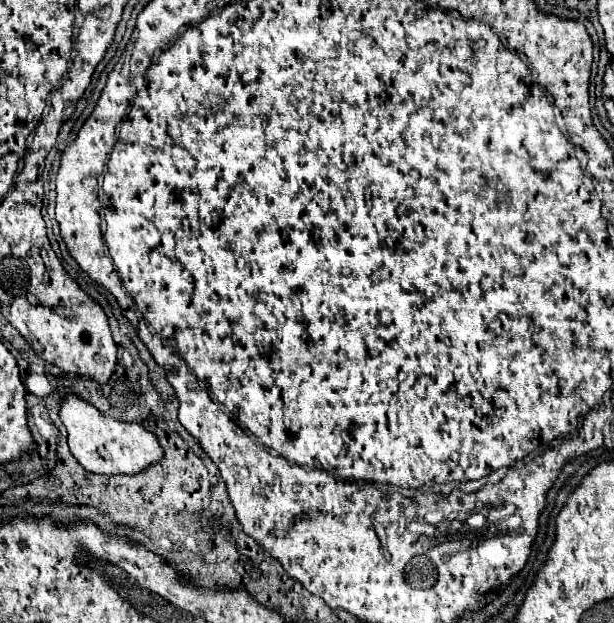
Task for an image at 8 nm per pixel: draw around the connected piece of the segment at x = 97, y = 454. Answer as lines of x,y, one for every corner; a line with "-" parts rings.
69,395
63,399
59,415
69,433
69,447
73,457
91,473
133,475
151,467
163,457
163,447
159,445
159,439
155,437
155,433
147,431
137,423
123,423
111,417
105,417
91,403
83,401
77,395

